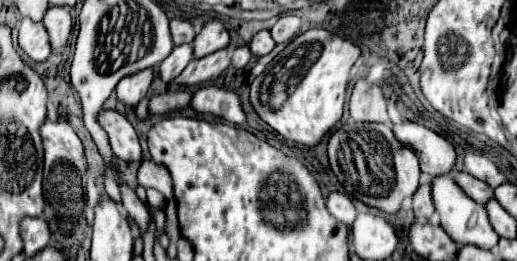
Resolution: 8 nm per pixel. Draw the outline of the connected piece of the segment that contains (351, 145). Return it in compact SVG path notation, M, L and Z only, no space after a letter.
M347 123L329 139L329 163L347 193L369 207L385 213L397 213L405 197L419 187L419 161L409 147L401 145L389 125L381 123Z

